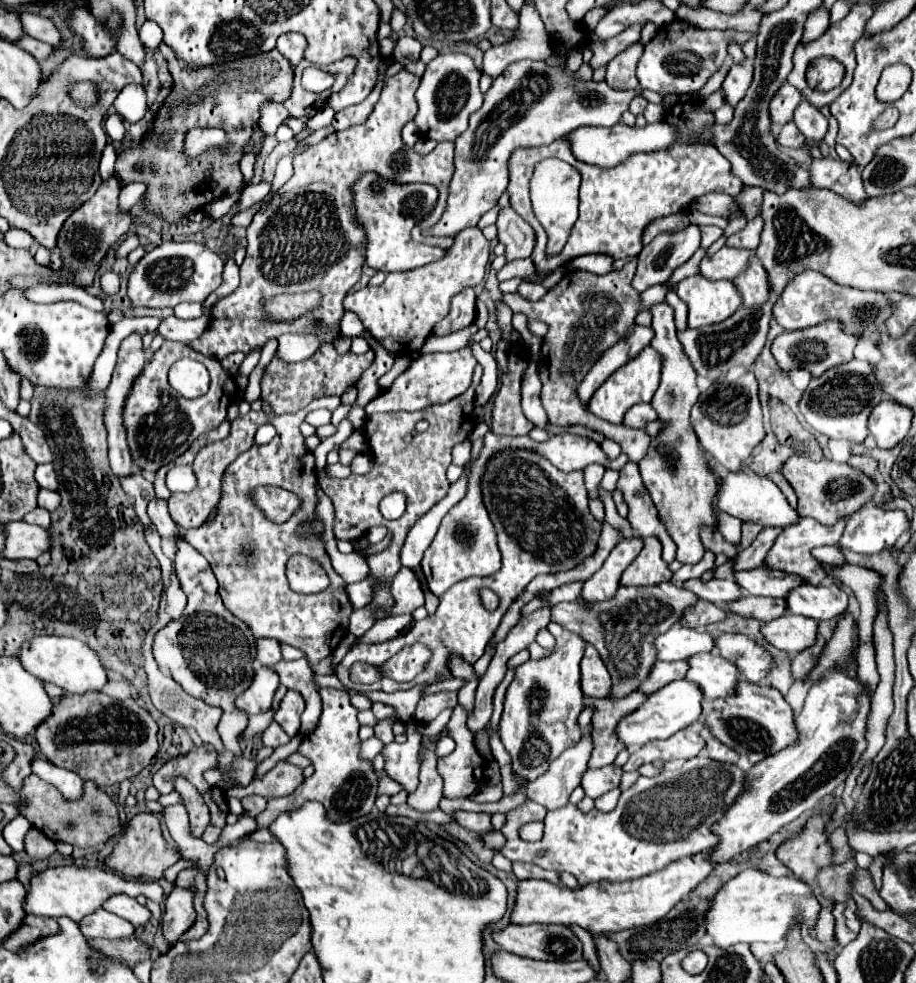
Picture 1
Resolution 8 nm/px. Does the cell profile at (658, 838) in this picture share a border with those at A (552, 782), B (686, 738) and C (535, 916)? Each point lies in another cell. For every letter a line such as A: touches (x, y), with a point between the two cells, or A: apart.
A: touches (545, 807)
B: touches (691, 757)
C: touches (646, 874)

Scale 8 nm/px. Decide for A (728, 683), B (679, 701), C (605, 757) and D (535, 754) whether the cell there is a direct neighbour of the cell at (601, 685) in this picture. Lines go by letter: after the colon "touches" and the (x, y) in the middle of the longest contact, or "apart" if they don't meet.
A: apart
B: apart
C: touches (598, 697)
D: touches (580, 673)

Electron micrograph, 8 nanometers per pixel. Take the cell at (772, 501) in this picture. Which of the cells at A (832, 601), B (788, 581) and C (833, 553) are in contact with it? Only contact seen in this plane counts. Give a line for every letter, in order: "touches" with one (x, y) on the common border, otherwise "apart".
A: apart
B: apart
C: apart

